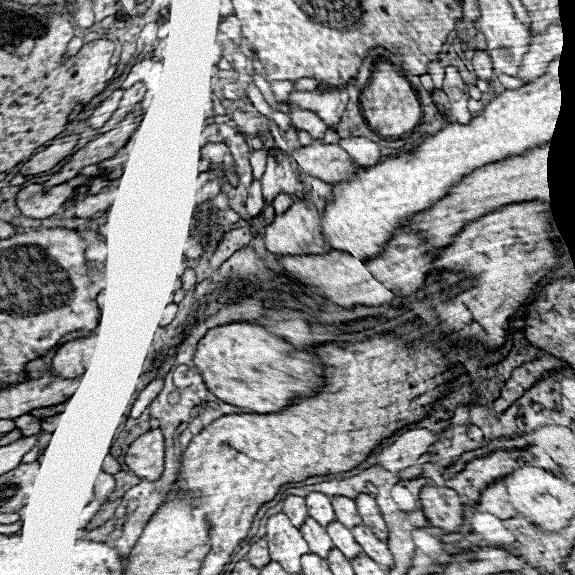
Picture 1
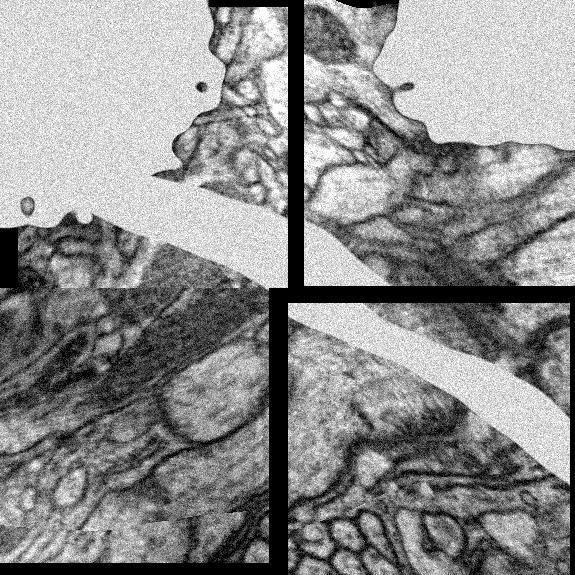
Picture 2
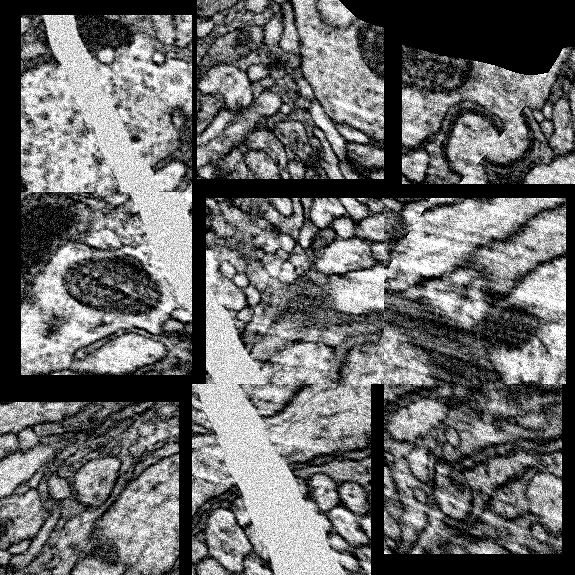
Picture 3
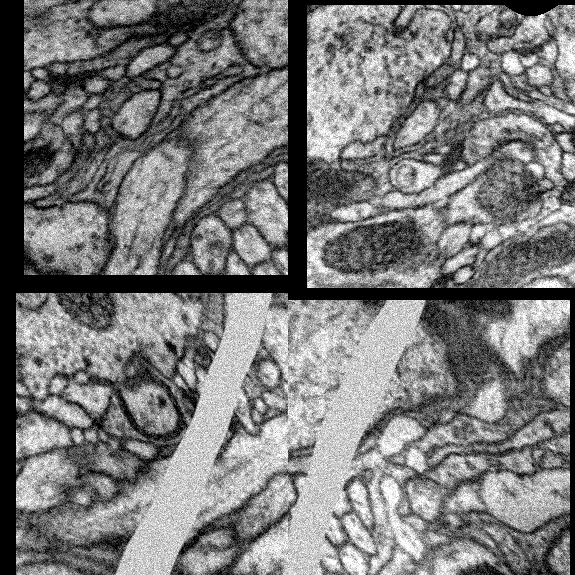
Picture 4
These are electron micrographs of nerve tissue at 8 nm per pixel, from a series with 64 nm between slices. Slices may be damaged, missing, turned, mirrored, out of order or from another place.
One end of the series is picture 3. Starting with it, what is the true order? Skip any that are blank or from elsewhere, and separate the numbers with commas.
3, 1, 4, 2

